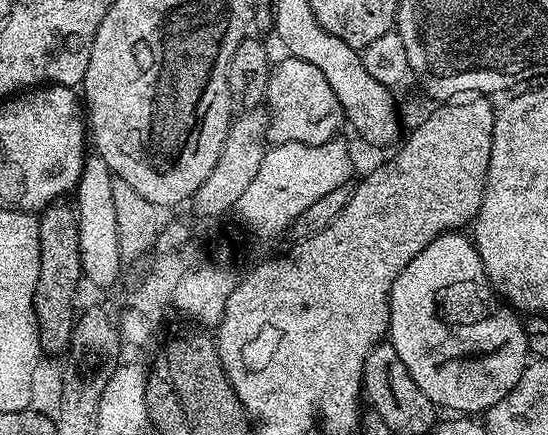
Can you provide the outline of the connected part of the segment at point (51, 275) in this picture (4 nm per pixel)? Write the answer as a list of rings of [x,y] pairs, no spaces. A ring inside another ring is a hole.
[[[57,202],[48,205],[39,213],[40,221],[40,269],[38,270],[38,286],[34,290],[34,314],[36,315],[36,328],[40,332],[40,347],[45,353],[63,353],[68,347],[72,337],[74,311],[72,312],[72,291],[76,283],[81,283],[80,251],[78,250],[78,218],[76,209],[71,203]]]

